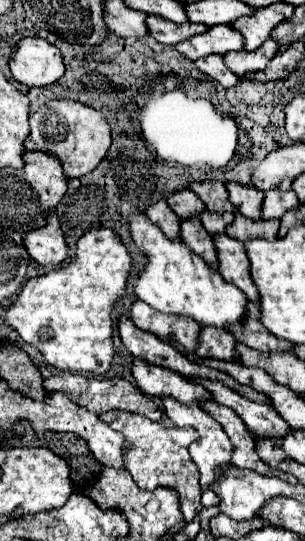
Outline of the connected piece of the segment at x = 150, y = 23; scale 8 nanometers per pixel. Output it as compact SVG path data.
M148 16L146 28L152 38L156 38L160 44L166 44L166 46L176 46L180 40L192 38L196 34L204 34L208 30L208 26L204 24L192 24L192 22L174 24L160 16Z

